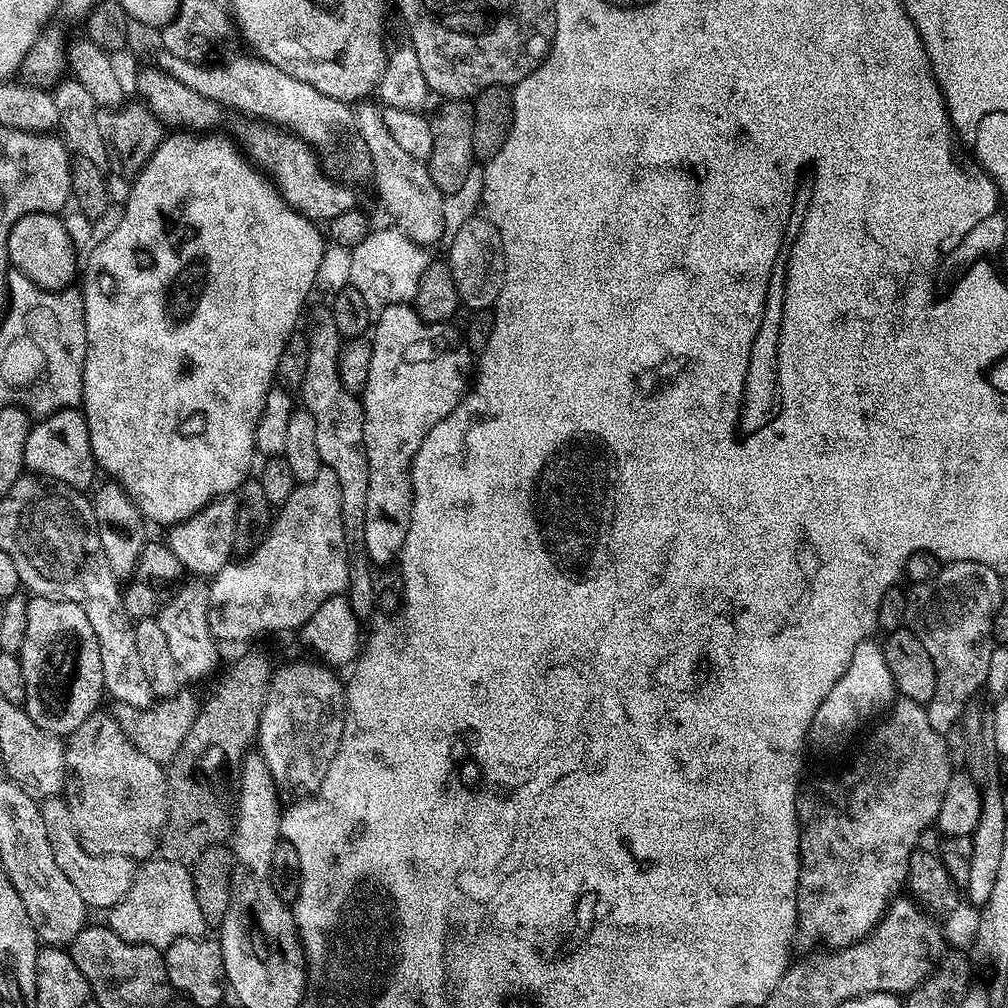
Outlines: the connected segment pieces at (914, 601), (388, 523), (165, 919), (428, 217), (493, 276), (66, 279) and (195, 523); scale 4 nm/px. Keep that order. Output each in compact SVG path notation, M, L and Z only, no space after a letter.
M948 562L932 580L907 589L906 627L926 646L940 686L940 692L934 690L934 698L930 698L926 707L930 726L941 734L951 732L952 727L960 723L972 695L985 687L994 647L994 616L1006 599L1000 580L1001 573L990 570L990 566L978 562Z
M407 303L382 309L375 317L370 339L370 378L366 378L362 393L364 449L370 470L366 550L369 561L379 566L393 563L404 548L412 509L412 459L426 434L463 398L470 384L470 353L459 331L448 324L424 323Z
M149 858L139 865L130 890L115 906L107 909L106 916L107 927L117 932L126 942L149 944L152 948L161 950L170 947L178 938L203 936L206 932L202 910L198 908L198 898L194 894L191 871L183 864L175 864L163 858Z
M360 102L355 105L354 119L356 133L368 151L372 163L370 180L376 183L376 192L380 195L380 204L386 211L392 212L395 227L404 232L414 243L431 246L443 239L442 206L444 193L434 186L425 161L410 158L398 147L398 141L386 130L384 114L379 103Z
M486 218L470 219L447 245L446 259L458 286L461 305L488 310L495 305L504 285L504 251L498 230Z
M31 212L18 218L8 235L11 267L48 292L59 292L69 287L75 276L77 279L76 255L78 249L72 244L63 219L50 212Z
M218 496L202 510L167 529L168 549L182 562L185 573L196 578L211 578L228 565L234 556L234 514L236 496Z

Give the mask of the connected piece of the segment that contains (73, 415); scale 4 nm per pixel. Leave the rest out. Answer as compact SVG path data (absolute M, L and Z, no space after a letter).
M76 408L60 409L50 416L37 419L28 429L24 466L29 473L55 480L67 488L91 489L98 465L90 446L90 430L83 411Z

